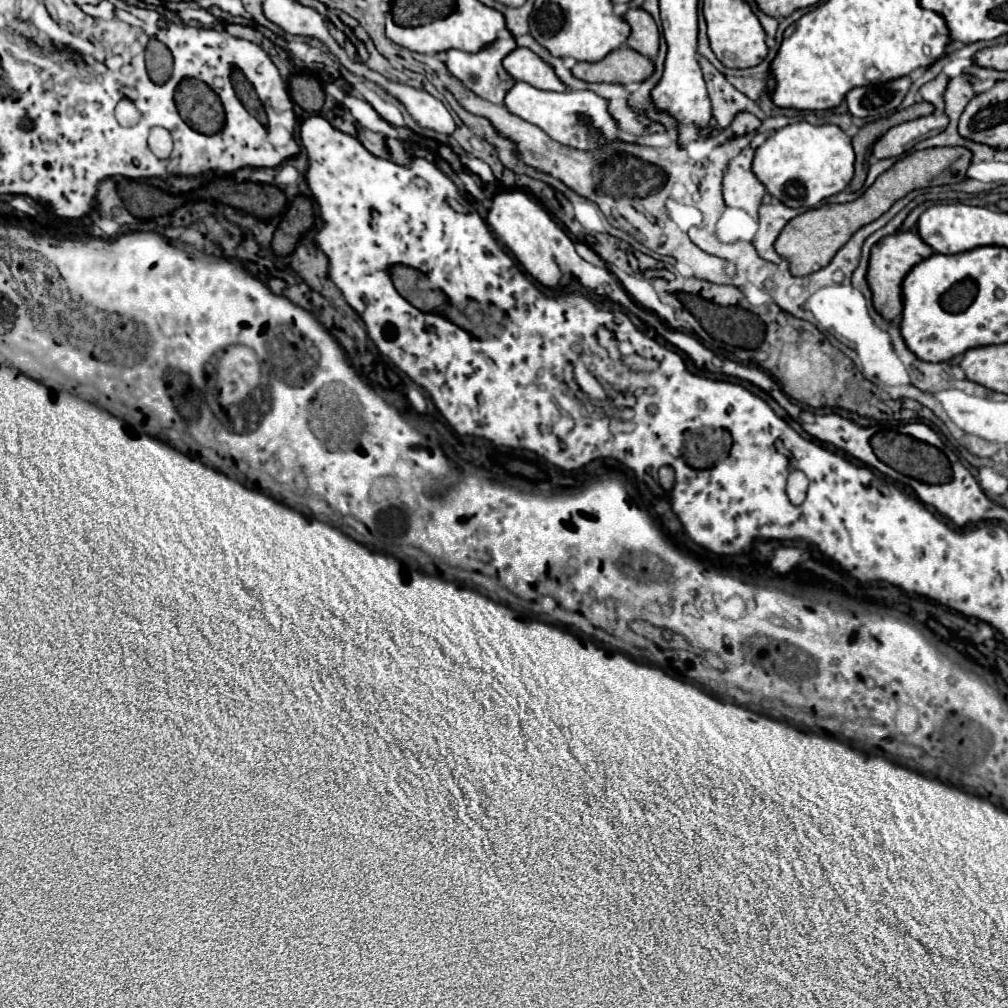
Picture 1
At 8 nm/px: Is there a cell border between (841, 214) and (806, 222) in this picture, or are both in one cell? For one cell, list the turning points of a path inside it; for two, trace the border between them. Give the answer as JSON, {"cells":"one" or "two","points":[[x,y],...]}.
{"cells":"one","points":[[823,212]]}

